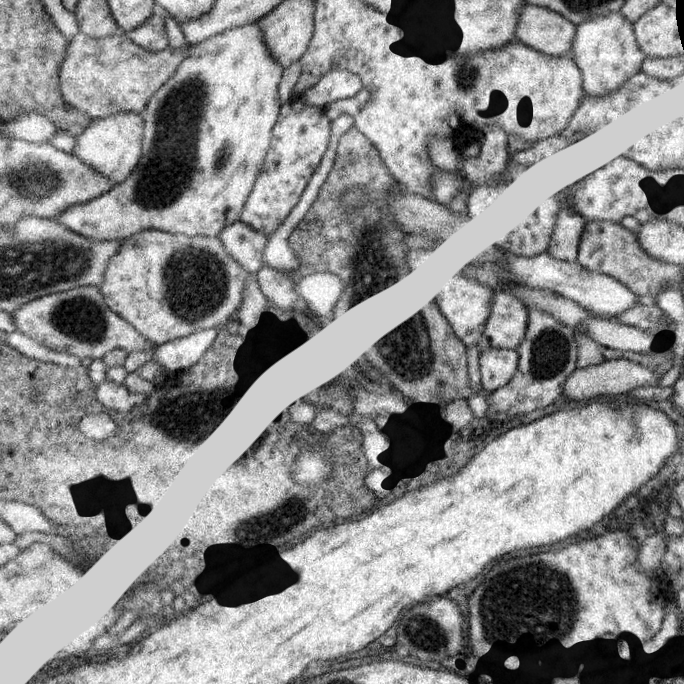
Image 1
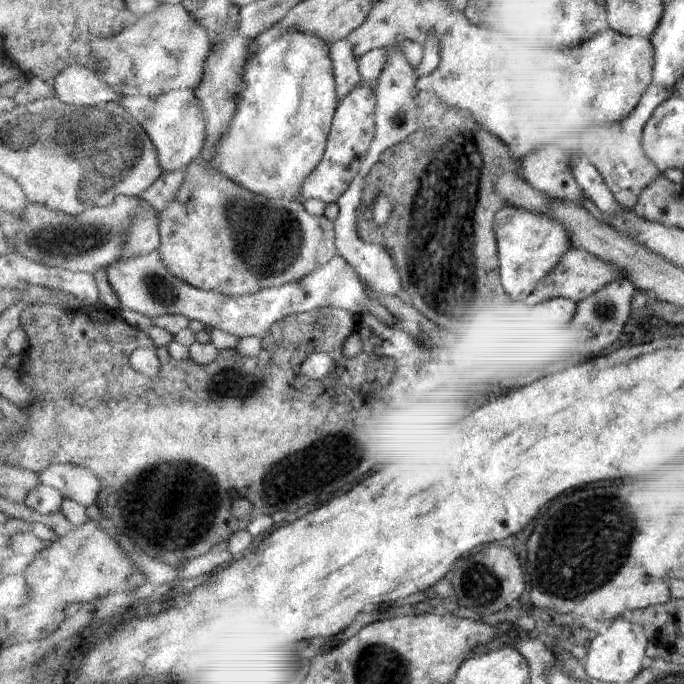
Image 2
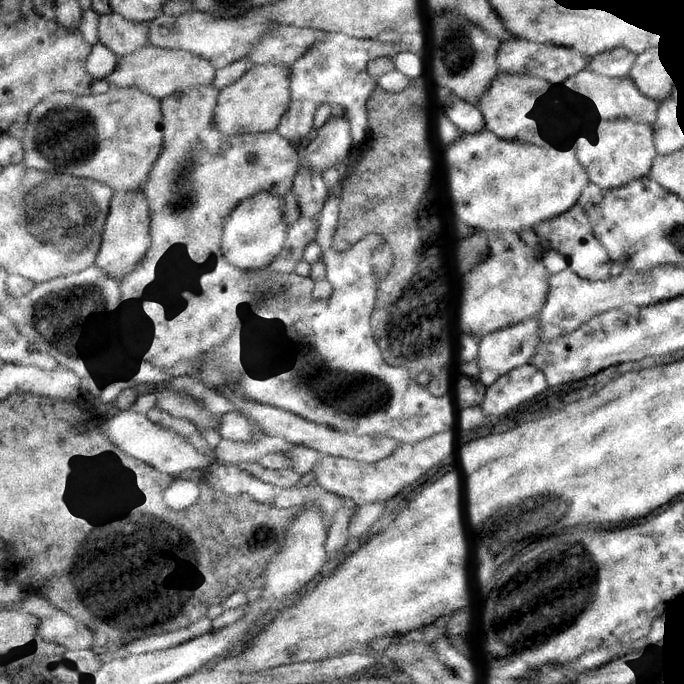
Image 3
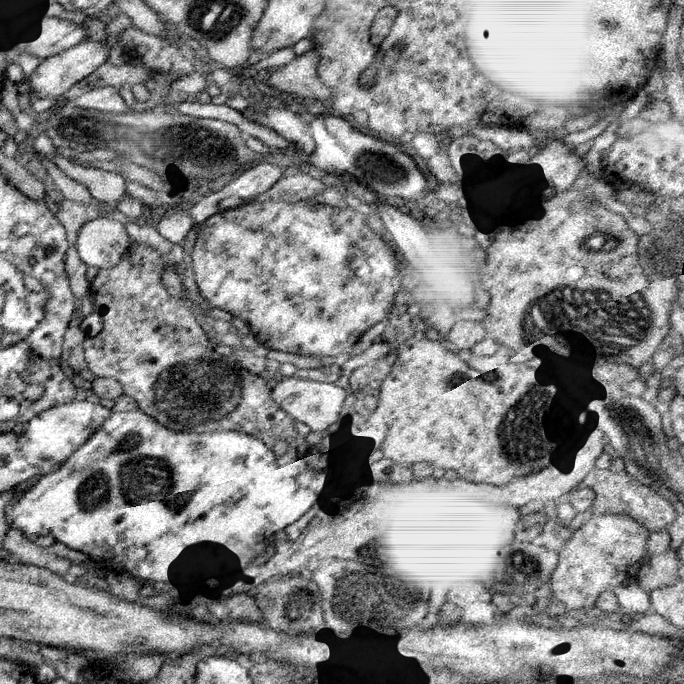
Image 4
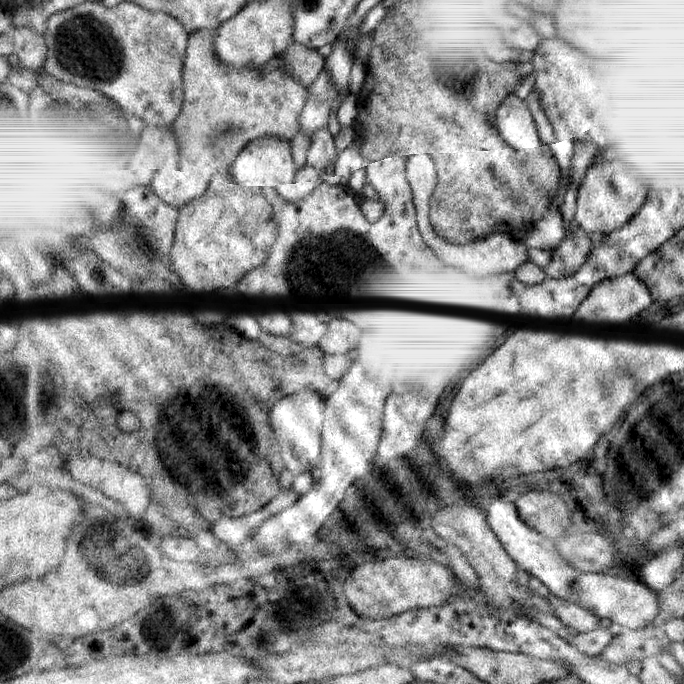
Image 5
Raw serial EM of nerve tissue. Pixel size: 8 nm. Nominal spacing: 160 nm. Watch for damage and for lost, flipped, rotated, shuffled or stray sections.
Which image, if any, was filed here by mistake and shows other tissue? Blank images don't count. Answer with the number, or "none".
4

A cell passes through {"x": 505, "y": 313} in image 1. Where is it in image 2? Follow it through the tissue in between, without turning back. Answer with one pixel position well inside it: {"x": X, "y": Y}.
{"x": 580, "y": 275}

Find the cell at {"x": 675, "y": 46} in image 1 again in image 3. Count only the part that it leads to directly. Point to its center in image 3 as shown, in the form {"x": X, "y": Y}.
{"x": 654, "y": 72}

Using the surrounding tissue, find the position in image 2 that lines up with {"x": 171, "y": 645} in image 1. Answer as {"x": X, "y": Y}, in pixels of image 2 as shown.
{"x": 218, "y": 587}

